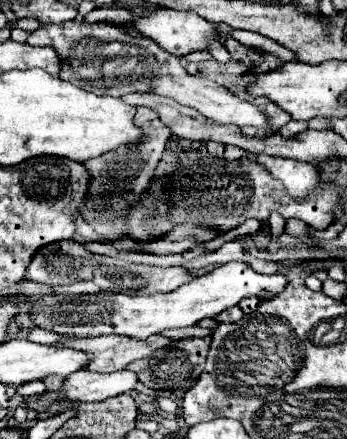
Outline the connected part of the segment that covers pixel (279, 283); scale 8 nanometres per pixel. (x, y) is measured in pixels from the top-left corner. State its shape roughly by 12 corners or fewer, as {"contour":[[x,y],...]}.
{"contour":[[227,262],[173,292],[57,286],[35,326],[91,338],[187,328],[287,274]]}

